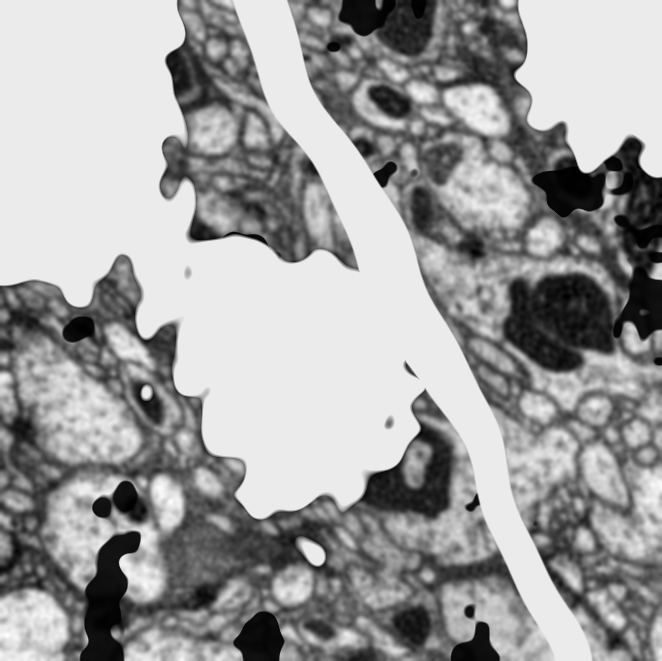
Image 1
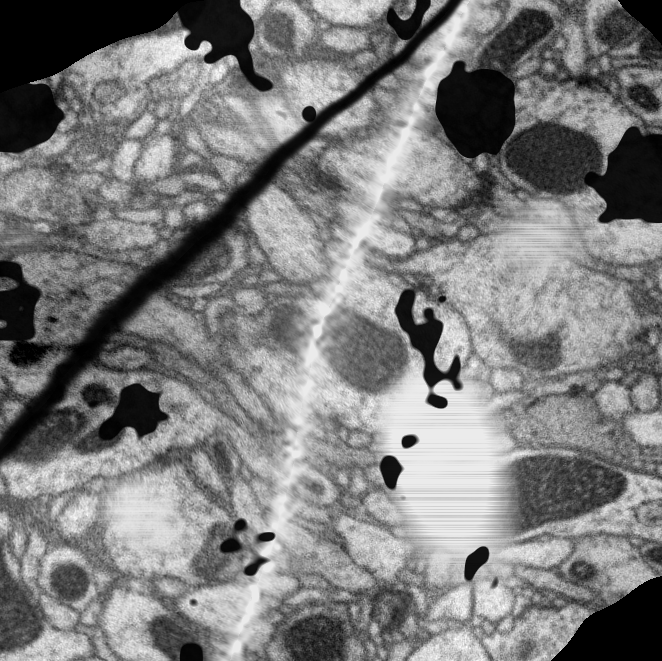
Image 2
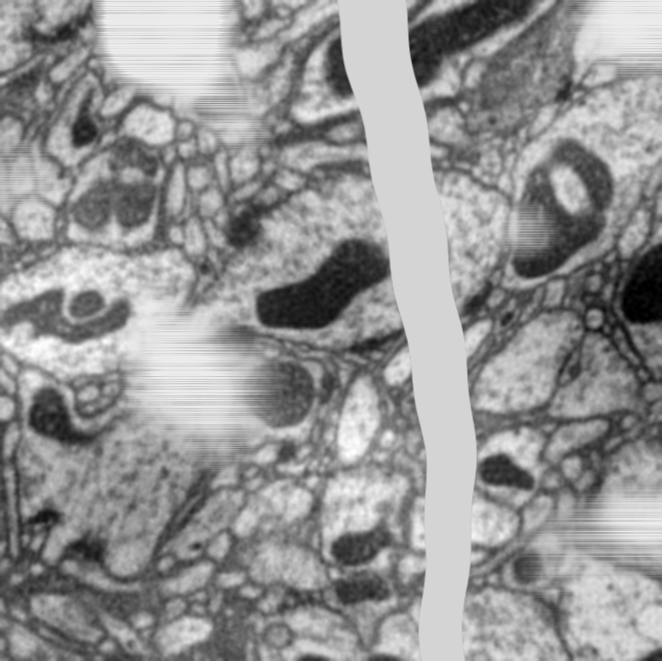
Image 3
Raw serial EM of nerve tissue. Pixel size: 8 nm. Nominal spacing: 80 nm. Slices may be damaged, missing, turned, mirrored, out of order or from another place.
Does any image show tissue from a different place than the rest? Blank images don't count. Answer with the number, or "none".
none

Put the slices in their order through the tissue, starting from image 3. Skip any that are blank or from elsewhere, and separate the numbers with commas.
3, 2, 1

